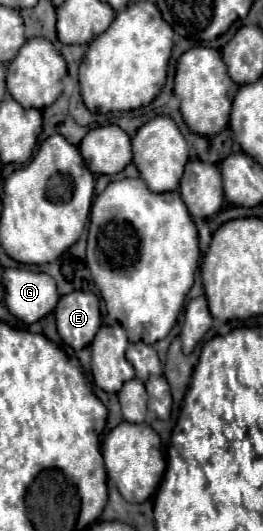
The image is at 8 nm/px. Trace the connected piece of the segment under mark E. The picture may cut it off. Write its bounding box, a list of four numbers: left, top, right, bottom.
[55,290,101,350]

